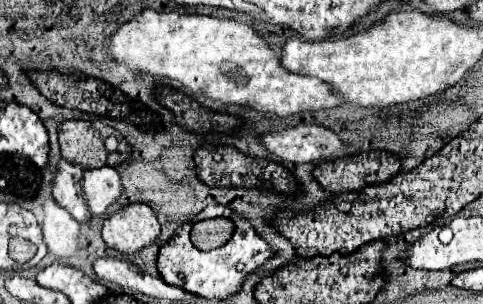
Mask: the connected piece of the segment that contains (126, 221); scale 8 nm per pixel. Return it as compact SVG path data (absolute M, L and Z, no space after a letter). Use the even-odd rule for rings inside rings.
M130 203L104 219L102 239L120 253L136 253L160 233L156 213L146 203Z

